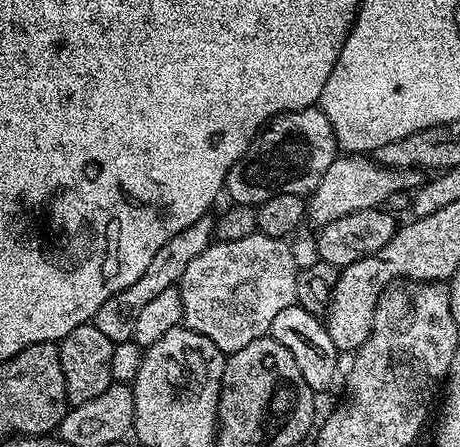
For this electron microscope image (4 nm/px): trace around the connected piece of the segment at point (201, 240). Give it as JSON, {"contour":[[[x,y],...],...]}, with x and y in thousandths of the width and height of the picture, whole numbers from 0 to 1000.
{"contour":[[[450,481],[437,485],[426,499],[417,499],[417,508],[400,508],[400,517],[391,517],[391,526],[374,526],[374,535],[365,535],[365,544],[357,544],[357,553],[348,553],[348,562],[339,562],[339,579],[330,579],[330,588],[322,588],[322,606],[313,606],[313,615],[304,615],[304,624],[296,624],[296,633],[287,633],[287,642],[270,642],[270,651],[261,651],[252,660],[243,660],[243,669],[235,669],[235,678],[226,678],[226,687],[217,687],[217,696],[209,696],[202,727],[222,747],[235,749],[235,758],[243,765],[285,761],[296,740],[296,711],[302,709],[304,694],[335,662],[348,660],[348,651],[365,651],[389,635],[393,617],[409,600],[409,588],[441,568],[467,537],[467,501],[467,488]]]}

